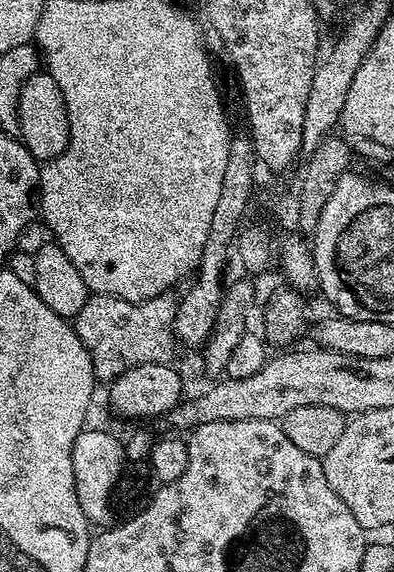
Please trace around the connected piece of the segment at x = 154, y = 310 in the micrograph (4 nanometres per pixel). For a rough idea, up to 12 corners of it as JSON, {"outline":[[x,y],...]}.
{"outline":[[91,294],[72,322],[95,380],[165,363],[175,296]]}

